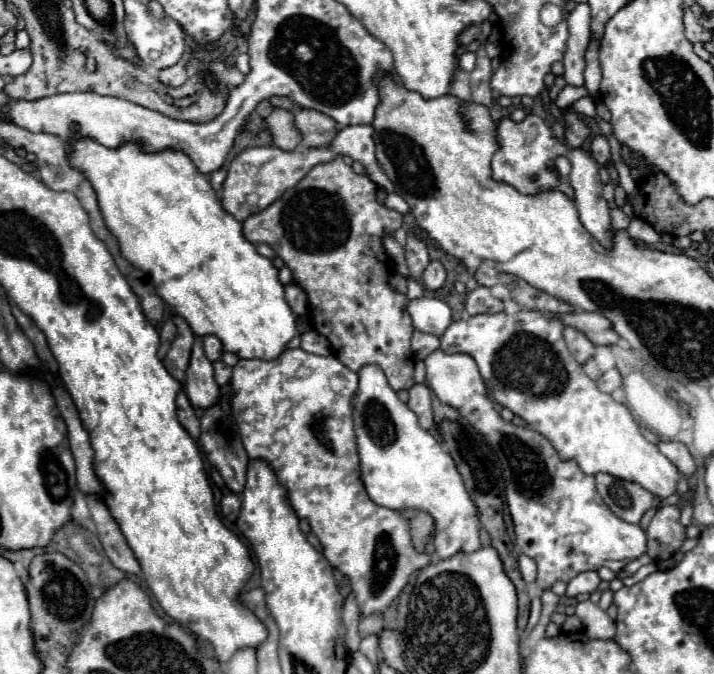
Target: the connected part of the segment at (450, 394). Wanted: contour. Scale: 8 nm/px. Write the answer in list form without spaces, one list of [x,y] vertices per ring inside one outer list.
[[[434,350],[426,360],[426,380],[428,386],[434,390],[438,400],[446,406],[452,406],[460,412],[468,424],[486,438],[490,450],[500,460],[504,470],[504,484],[506,484],[506,504],[514,522],[514,534],[516,534],[516,550],[534,558],[538,564],[538,580],[536,584],[540,588],[550,588],[556,580],[568,582],[580,572],[586,570],[598,570],[600,566],[608,566],[608,560],[620,560],[630,562],[636,560],[640,554],[646,552],[646,534],[640,526],[628,524],[620,518],[616,518],[610,508],[604,504],[600,494],[594,486],[594,476],[584,474],[574,460],[560,460],[558,452],[552,448],[552,444],[538,434],[536,430],[528,426],[514,426],[512,422],[502,420],[502,416],[494,410],[494,404],[490,400],[490,394],[484,386],[484,380],[476,368],[476,362],[472,356],[464,354],[446,354],[440,350]]]

